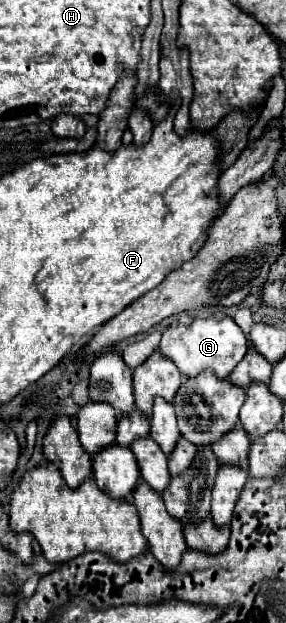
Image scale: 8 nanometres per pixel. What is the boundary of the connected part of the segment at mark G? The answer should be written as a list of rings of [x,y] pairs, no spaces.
[[[196,318],[190,326],[168,328],[162,334],[158,350],[162,356],[172,360],[184,376],[198,376],[204,368],[210,368],[218,378],[226,380],[238,362],[246,356],[248,338],[232,318]]]

